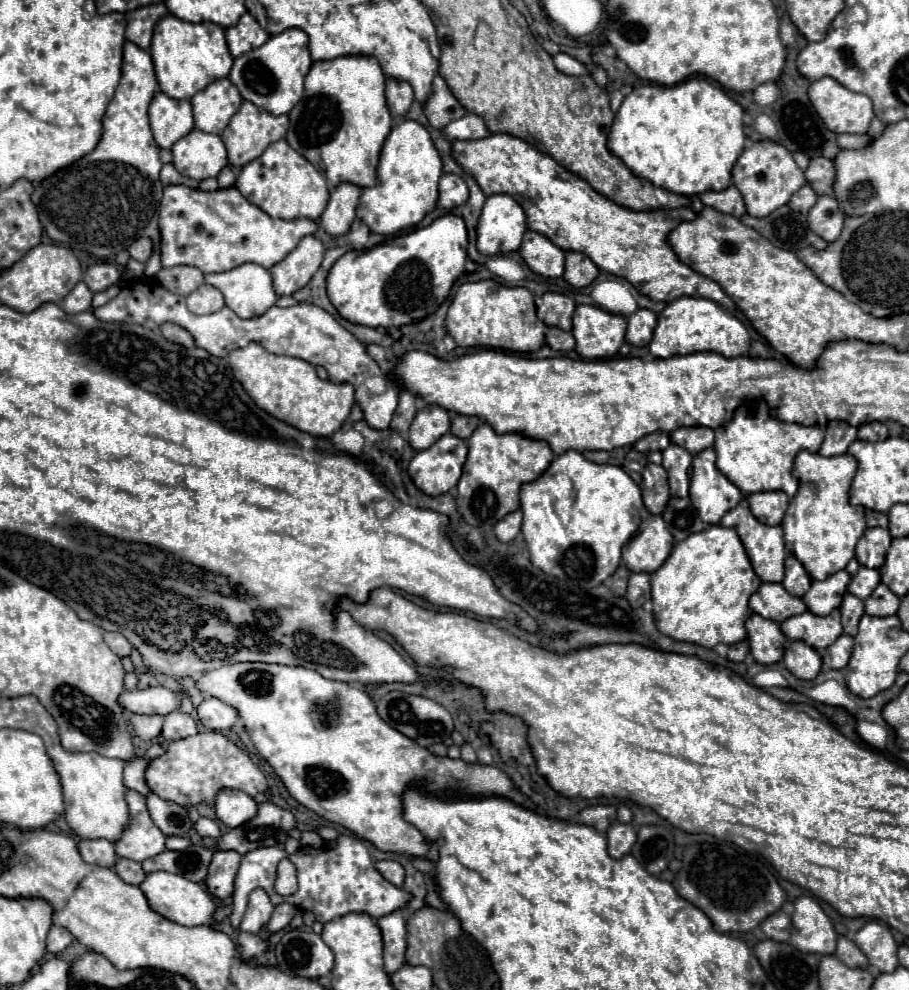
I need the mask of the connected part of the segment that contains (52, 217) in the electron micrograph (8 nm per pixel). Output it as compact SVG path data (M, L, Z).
M126 41L122 79L106 109L104 133L98 147L90 155L38 183L32 193L32 201L38 207L40 221L50 239L70 249L88 251L104 259L128 249L132 241L148 237L154 243L154 251L144 269L146 277L154 277L162 269L158 231L158 207L164 189L160 181L162 161L148 119L148 107L156 87L158 81L150 53Z

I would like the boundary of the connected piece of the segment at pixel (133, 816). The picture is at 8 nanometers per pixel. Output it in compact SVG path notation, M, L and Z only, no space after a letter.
M128 789L126 803L130 809L130 821L124 829L124 835L116 841L118 857L128 857L142 863L166 851L166 835L154 827L146 809L146 799L140 793Z

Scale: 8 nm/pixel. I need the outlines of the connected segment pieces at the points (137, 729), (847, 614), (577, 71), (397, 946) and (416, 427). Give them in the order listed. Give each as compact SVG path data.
M132 713L130 715L130 723L134 727L134 733L140 739L148 741L148 739L154 739L162 731L164 717L162 715L140 715L140 713Z
M846 593L844 601L840 605L840 613L842 613L842 625L844 625L844 633L854 637L858 633L858 623L860 617L864 615L864 601Z
M566 53L554 55L554 65L558 67L558 71L562 71L566 75L590 75L590 69L584 63L580 63L578 59L574 59Z
M394 911L378 919L378 927L384 937L384 971L396 973L404 965L406 953L406 919L402 911Z
M428 405L420 409L410 425L410 445L422 451L436 443L444 433L450 431L450 415L440 405Z

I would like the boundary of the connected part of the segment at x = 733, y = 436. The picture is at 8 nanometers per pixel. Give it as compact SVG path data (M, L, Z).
M752 399L734 411L734 417L728 425L718 427L716 431L716 467L744 493L758 491L786 491L794 495L800 487L800 481L792 475L794 457L806 449L816 453L824 439L824 429L820 427L802 427L798 423L784 423L770 417L768 405L762 399Z

